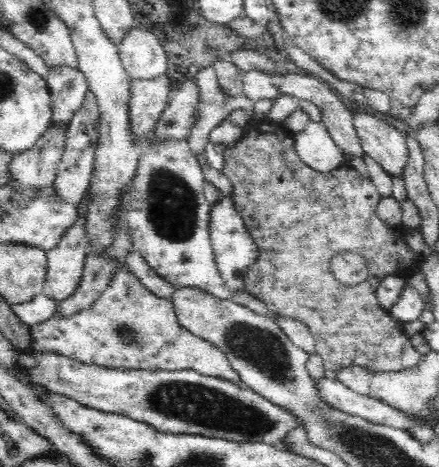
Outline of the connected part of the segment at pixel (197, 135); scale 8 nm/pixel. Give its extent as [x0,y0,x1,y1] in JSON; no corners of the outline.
[186,66,267,159]

